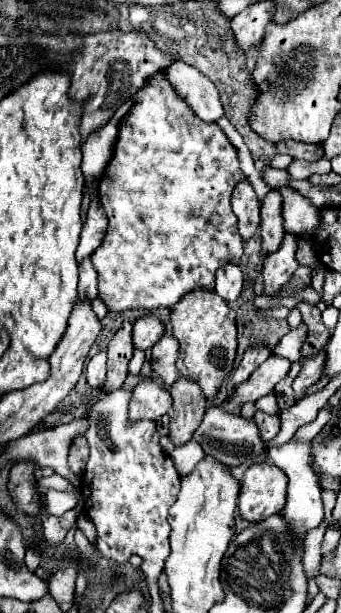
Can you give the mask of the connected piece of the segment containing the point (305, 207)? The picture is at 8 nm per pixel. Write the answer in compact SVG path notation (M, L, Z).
M285 186L279 189L282 198L282 216L286 233L295 235L313 235L317 219L319 219L319 207L315 207L309 199L305 199L295 189Z

